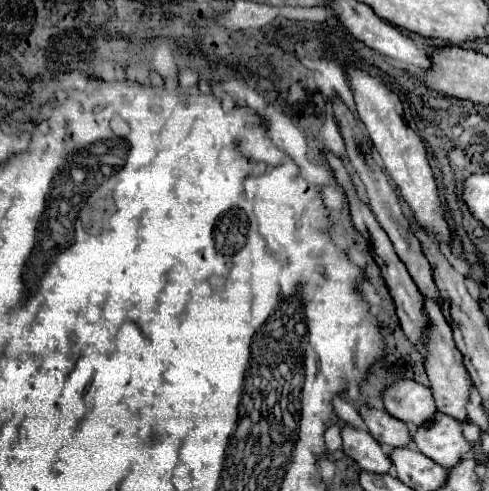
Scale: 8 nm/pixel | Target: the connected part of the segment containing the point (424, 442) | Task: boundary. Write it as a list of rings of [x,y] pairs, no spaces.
[[[436,412],[436,420],[428,420],[428,424],[416,428],[412,442],[424,456],[444,468],[452,468],[462,454],[472,450],[462,436],[462,424],[442,412]]]

